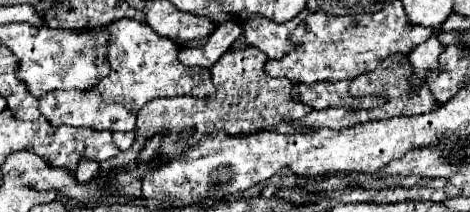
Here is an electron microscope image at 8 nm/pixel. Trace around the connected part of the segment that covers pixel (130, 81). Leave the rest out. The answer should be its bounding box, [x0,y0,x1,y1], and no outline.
[40,19,214,131]

